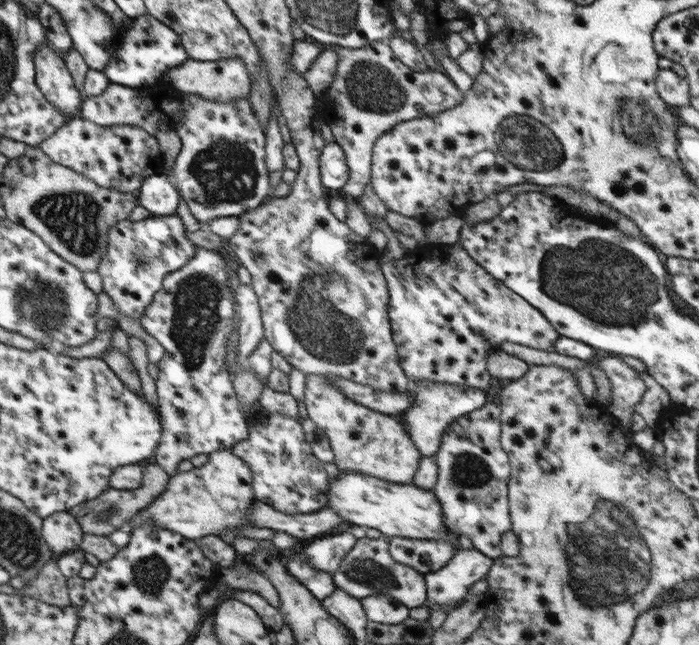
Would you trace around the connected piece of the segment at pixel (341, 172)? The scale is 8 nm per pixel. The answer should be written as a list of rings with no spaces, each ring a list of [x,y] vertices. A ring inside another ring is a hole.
[[[336,142],[325,144],[319,160],[320,182],[331,190],[342,190],[350,176],[344,150]]]

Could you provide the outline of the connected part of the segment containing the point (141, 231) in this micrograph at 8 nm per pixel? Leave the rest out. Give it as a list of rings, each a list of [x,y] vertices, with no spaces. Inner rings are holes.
[[[176,214],[163,217],[153,215],[140,221],[131,221],[128,218],[117,222],[109,228],[106,245],[106,254],[102,256],[96,270],[101,276],[102,291],[110,296],[122,316],[134,318],[136,322],[142,318],[142,314],[149,307],[154,294],[162,288],[166,274],[180,270],[196,253],[196,245],[190,242],[186,236],[186,228]]]

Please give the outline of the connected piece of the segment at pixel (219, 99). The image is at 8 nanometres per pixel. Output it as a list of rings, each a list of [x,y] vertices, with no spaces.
[[[224,58],[218,61],[201,61],[190,59],[182,62],[180,66],[166,70],[161,82],[174,86],[175,89],[187,94],[196,94],[206,100],[212,100],[217,104],[232,102],[238,98],[249,98],[252,90],[251,78],[242,60],[238,58]]]

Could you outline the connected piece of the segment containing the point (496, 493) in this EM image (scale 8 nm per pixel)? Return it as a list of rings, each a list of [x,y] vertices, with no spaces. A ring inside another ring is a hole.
[[[496,404],[485,406],[454,420],[440,438],[440,448],[435,454],[438,466],[437,482],[433,488],[436,498],[445,513],[445,524],[456,538],[469,539],[476,550],[496,559],[504,556],[501,549],[502,535],[512,530],[509,513],[508,487],[511,477],[511,466],[508,454],[501,447],[501,409]]]

